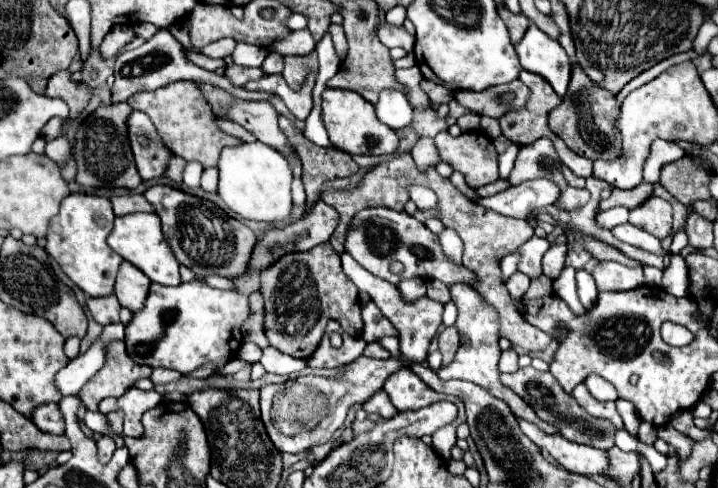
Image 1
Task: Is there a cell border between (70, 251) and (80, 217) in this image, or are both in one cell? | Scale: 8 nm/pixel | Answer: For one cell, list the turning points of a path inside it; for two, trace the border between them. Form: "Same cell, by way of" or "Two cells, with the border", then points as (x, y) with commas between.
Same cell, by way of (81, 234)

